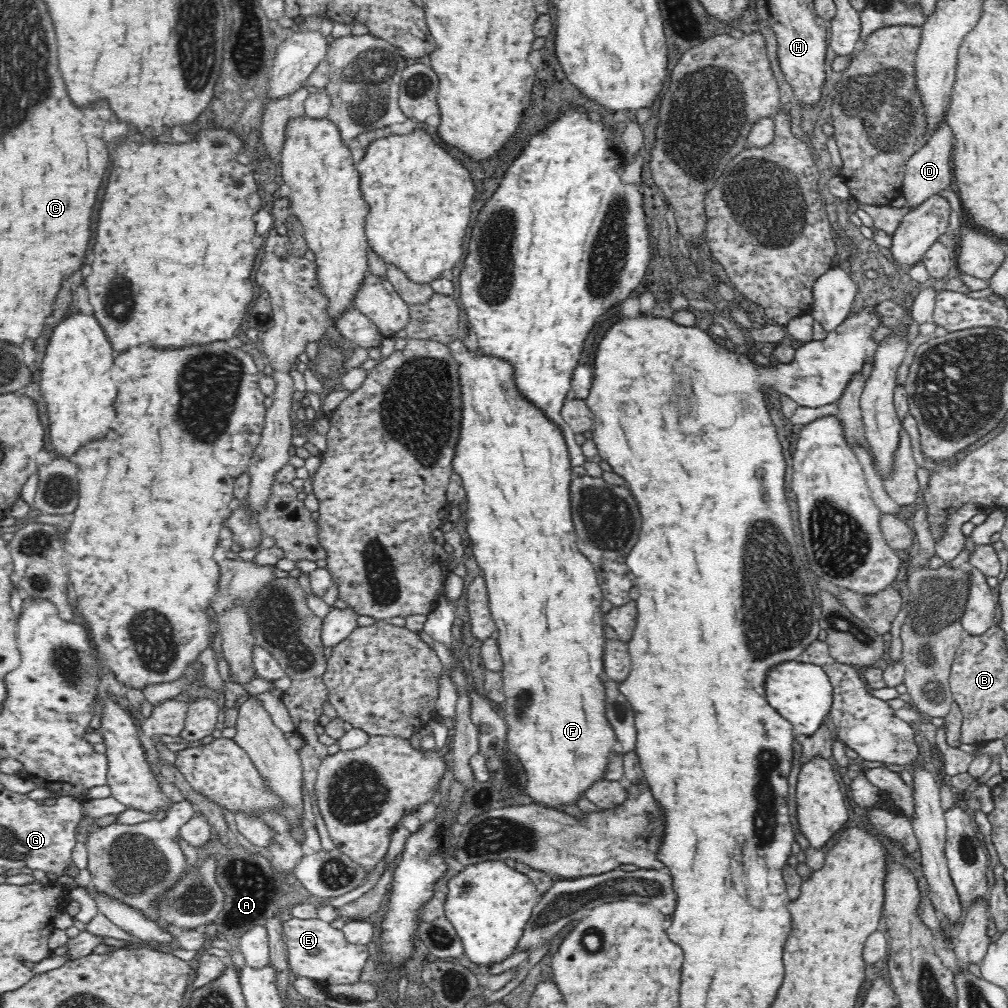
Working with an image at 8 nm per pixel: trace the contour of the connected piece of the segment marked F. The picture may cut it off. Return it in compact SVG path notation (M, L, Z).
M455 338L447 344L450 355L459 364L458 372L462 395L462 432L460 440L456 442L454 458L452 459L453 472L462 479L467 499L467 532L473 547L473 554L484 572L487 594L489 597L489 609L492 619L497 627L496 639L502 657L501 677L503 678L503 690L506 704L504 704L504 716L507 724L508 749L514 753L515 761L526 770L526 795L534 799L534 803L546 805L552 809L562 809L566 804L575 804L578 798L585 796L585 792L596 782L602 780L602 775L607 769L611 753L618 750L617 738L609 720L604 714L604 665L603 656L605 651L605 624L602 621L603 614L600 605L605 600L601 587L597 580L597 574L592 562L578 550L577 534L572 520L570 502L570 484L572 482L572 463L568 445L562 435L562 429L552 423L550 418L540 407L534 406L526 399L516 383L514 383L514 365L506 360L499 360L494 356L484 356L480 349L469 350L460 339Z

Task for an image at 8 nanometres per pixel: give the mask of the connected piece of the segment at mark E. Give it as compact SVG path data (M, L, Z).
M289 917L283 921L283 939L288 951L288 964L294 975L306 976L320 988L338 986L338 984L356 984L360 982L362 968L368 962L368 946L352 944L346 940L342 930L334 928L320 918Z

